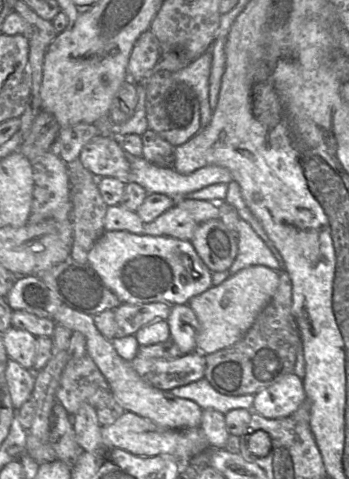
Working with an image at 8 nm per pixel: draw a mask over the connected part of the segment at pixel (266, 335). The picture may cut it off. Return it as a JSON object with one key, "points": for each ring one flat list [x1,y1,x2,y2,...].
{"points":[[285,270,279,272,279,284,270,302,243,338,230,347,205,355,204,377,222,394,255,395,286,374,293,373,300,346,301,336,292,313,292,282]]}

